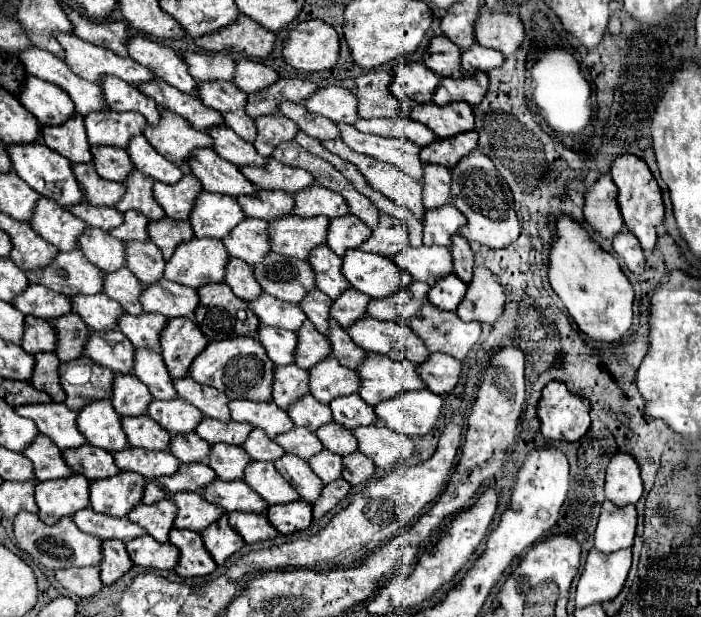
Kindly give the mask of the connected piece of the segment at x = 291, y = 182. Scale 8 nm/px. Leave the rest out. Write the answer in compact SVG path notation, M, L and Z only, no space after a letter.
M267 158L265 166L239 166L239 170L257 188L267 188L267 190L283 190L295 194L313 184L313 176L309 172L285 166L275 158Z

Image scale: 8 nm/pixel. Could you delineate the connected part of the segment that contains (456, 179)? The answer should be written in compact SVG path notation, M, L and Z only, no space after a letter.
M473 150L469 156L465 156L465 160L459 160L459 164L449 168L449 172L453 192L449 202L467 218L467 224L461 226L461 236L489 248L503 248L515 242L521 226L513 208L513 196L493 162L479 150Z

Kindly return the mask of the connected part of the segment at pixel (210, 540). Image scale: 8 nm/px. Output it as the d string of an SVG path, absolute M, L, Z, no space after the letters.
M223 514L219 520L215 520L209 528L203 528L199 534L203 538L205 548L209 550L209 554L213 556L213 560L219 566L223 566L231 554L235 554L237 550L241 550L245 546L241 536L237 536L237 532L233 532L233 528L229 528L227 514Z

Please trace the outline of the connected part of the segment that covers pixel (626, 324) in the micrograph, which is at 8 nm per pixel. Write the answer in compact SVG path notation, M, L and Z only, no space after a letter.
M569 214L557 216L557 234L549 252L547 278L579 330L597 342L621 340L633 322L633 286L617 258L591 240L589 232Z

